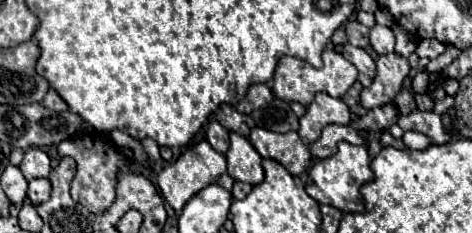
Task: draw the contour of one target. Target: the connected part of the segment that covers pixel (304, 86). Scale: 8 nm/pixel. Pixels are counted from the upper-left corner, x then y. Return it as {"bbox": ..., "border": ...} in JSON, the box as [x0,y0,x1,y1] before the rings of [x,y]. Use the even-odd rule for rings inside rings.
{"bbox":[271,49,357,107],"border":[[[325,49],[321,69],[315,69],[307,61],[301,61],[301,59],[295,59],[295,57],[283,57],[275,67],[275,75],[273,75],[273,81],[271,81],[271,91],[273,91],[275,97],[279,97],[283,101],[297,101],[297,103],[307,107],[307,105],[311,105],[315,93],[319,93],[319,91],[329,93],[331,97],[343,97],[345,91],[355,83],[355,79],[357,79],[355,65],[351,65],[335,49]]]}

